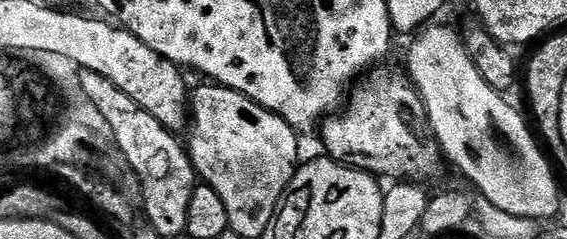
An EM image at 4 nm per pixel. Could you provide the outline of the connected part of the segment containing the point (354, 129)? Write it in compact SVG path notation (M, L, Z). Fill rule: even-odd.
M371 68L367 81L349 90L348 107L321 126L329 160L341 161L382 179L394 177L392 179L427 183L441 171L443 158L432 136L426 105L405 72L393 73L382 68Z

